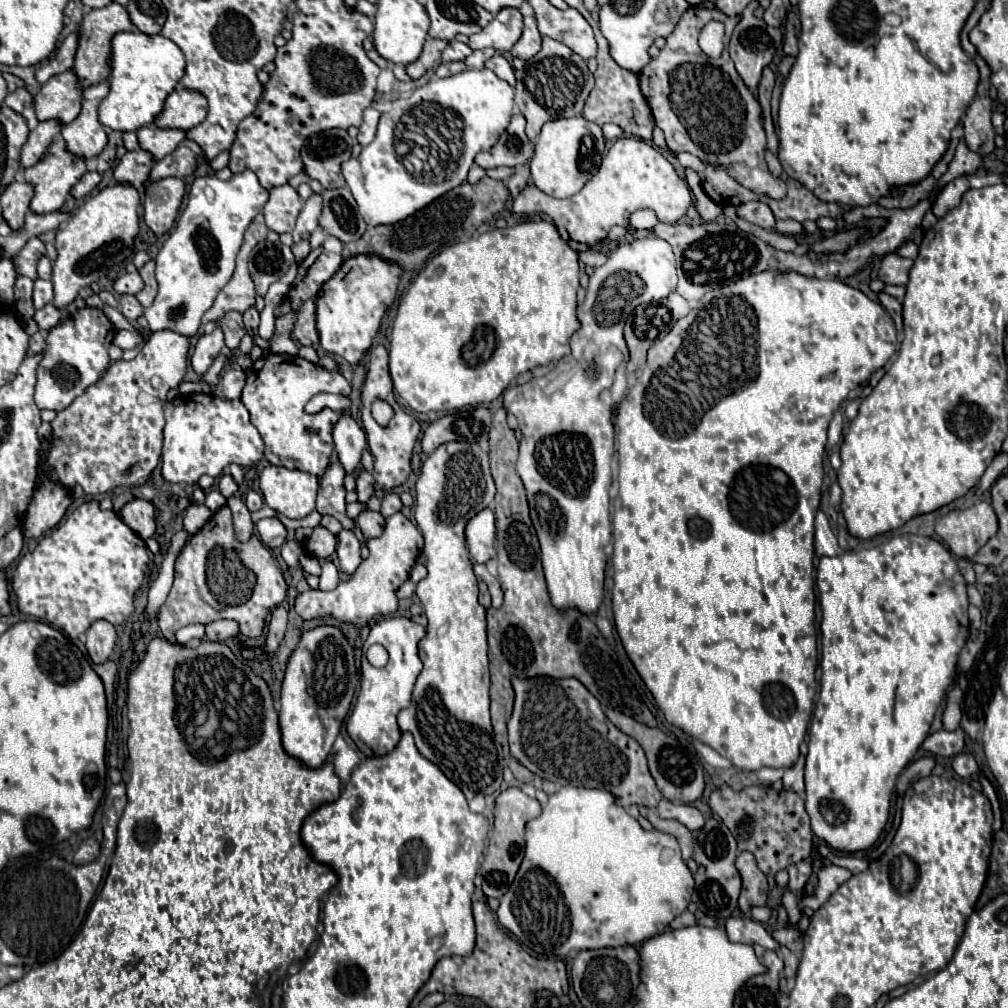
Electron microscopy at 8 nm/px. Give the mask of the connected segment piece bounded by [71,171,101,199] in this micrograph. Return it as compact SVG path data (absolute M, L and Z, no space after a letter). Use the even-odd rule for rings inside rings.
M97 171L85 173L85 175L79 179L79 183L71 189L71 195L73 195L75 199L83 199L83 197L87 197L87 195L99 185L99 181L101 181L101 175L99 175Z

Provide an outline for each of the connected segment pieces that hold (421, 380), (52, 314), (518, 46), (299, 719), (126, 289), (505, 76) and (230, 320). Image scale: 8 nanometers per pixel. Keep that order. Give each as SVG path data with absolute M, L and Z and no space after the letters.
M525 221L525 223L513 225L513 227L493 229L493 231L479 235L479 237L473 237L469 241L461 241L461 243L455 243L455 245L443 249L415 277L409 291L405 293L405 297L399 303L397 317L395 317L393 331L391 331L391 345L389 345L389 371L391 371L391 377L393 377L395 391L409 403L409 407L413 411L419 411L419 413L451 411L451 409L461 409L461 407L467 407L467 405L475 407L475 405L481 405L481 403L491 403L493 399L497 399L501 395L501 391L519 373L525 373L525 371L529 371L537 365L547 365L555 359L569 355L569 351L571 351L569 339L581 327L577 313L575 313L575 307L577 307L575 293L577 293L577 289L579 289L577 251L573 251L561 239L561 235L557 233L557 227L549 221Z
M45 305L43 309L39 309L39 311L35 311L35 323L39 325L39 329L45 329L45 331L49 331L51 327L55 327L61 319L63 319L63 315L61 315L61 311L55 307L55 305Z
M525 17L523 35L521 35L521 39L513 45L511 55L527 61L527 59L531 59L535 53L539 53L539 49L541 49L541 33L537 31L537 21L535 21L535 17Z
M319 625L301 635L285 669L279 709L283 749L291 757L311 769L321 767L327 761L341 723L349 713L357 681L355 651L339 627Z
M137 271L135 273L125 273L125 275L121 275L121 277L117 277L113 281L113 289L117 293L131 293L131 295L135 295L135 293L141 291L141 287L143 287L143 281L141 281Z
M495 53L489 61L485 61L485 67L487 67L487 69L491 69L497 77L501 77L503 81L507 81L509 85L513 85L513 83L515 83L515 71L513 71L511 63L509 63L503 55Z
M229 311L221 321L219 321L219 327L223 329L225 333L225 345L235 351L239 347L239 341L241 337L245 335L245 327L243 327L243 319L241 319L241 313L239 311Z

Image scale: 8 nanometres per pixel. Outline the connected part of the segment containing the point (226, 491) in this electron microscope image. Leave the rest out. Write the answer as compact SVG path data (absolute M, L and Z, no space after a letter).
M223 473L223 475L219 477L219 491L221 491L225 497L231 497L231 495L237 493L237 483L235 483L235 479L233 479L229 473Z

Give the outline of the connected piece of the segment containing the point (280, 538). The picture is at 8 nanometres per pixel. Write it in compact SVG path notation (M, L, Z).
M259 519L257 531L261 541L269 547L281 547L287 537L287 529L279 519Z

